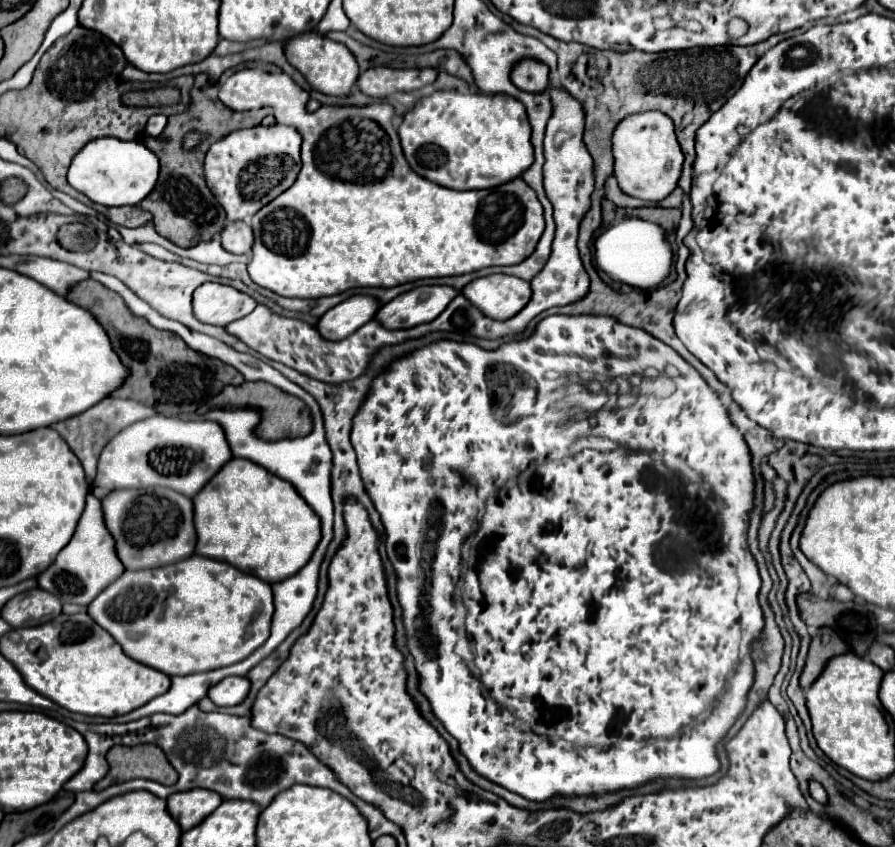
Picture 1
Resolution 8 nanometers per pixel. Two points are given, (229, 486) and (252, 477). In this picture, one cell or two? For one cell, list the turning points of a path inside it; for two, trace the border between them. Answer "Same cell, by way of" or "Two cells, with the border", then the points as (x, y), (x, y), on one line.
Same cell, by way of (245, 476)

